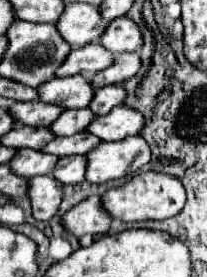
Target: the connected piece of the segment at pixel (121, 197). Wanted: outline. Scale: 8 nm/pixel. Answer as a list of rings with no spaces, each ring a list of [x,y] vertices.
[[[145,172],[139,176],[133,176],[129,182],[125,182],[119,188],[111,188],[101,196],[101,206],[113,220],[121,222],[147,222],[147,220],[165,220],[181,212],[185,206],[185,188],[183,184],[167,174],[157,172]]]

